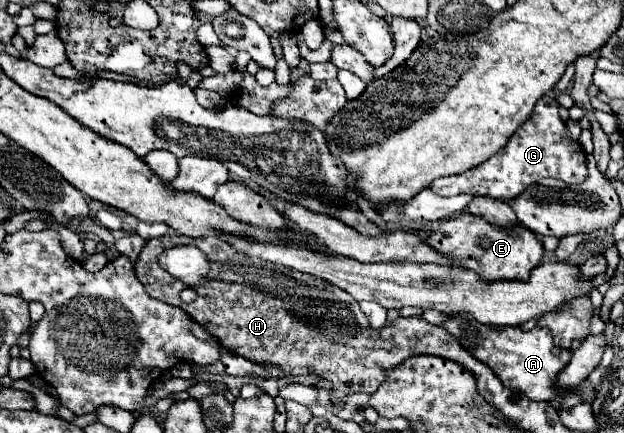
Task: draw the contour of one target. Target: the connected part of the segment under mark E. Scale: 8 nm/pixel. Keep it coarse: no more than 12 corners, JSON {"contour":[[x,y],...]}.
{"contour":[[445,221],[427,239],[483,279],[527,281],[543,243],[517,223]]}

